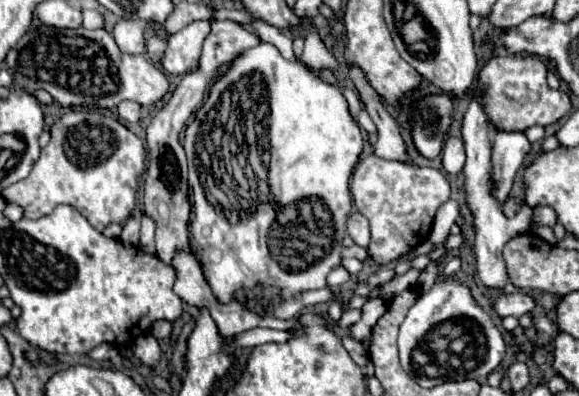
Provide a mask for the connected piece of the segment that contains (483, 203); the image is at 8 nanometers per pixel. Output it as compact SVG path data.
M477 99L471 101L471 105L465 113L461 133L463 133L465 151L467 151L467 161L465 161L465 167L463 167L463 175L465 175L465 199L467 199L469 211L473 215L473 227L475 227L477 275L487 287L499 287L501 289L509 281L501 251L511 237L527 231L531 209L525 207L513 219L509 219L509 217L503 215L503 207L499 205L499 201L495 201L495 195L491 193L491 139L489 139L491 137L491 127L489 127L487 117L483 113L483 107Z

